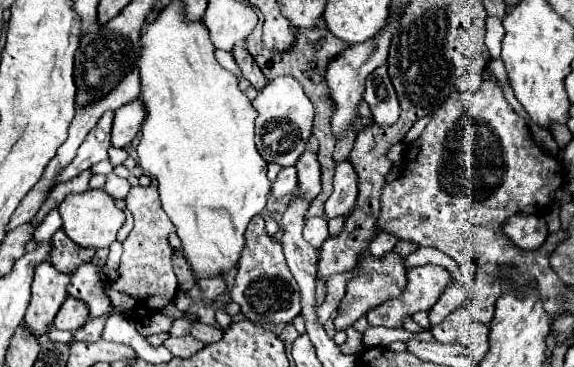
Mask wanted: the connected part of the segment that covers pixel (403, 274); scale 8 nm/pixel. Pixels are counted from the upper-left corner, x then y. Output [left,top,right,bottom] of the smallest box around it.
[333,251,407,331]

